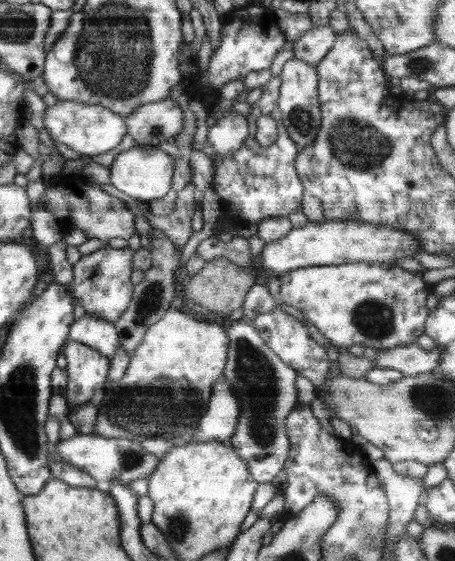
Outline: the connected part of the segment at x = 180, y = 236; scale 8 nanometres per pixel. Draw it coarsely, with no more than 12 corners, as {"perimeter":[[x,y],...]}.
{"perimeter":[[194,183],[177,192],[170,214],[144,214],[182,248],[192,235]]}

